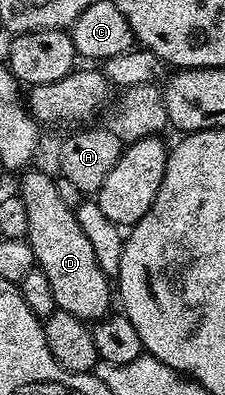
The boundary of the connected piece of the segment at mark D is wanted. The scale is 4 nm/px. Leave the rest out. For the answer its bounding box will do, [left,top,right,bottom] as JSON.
[18,170,114,322]

